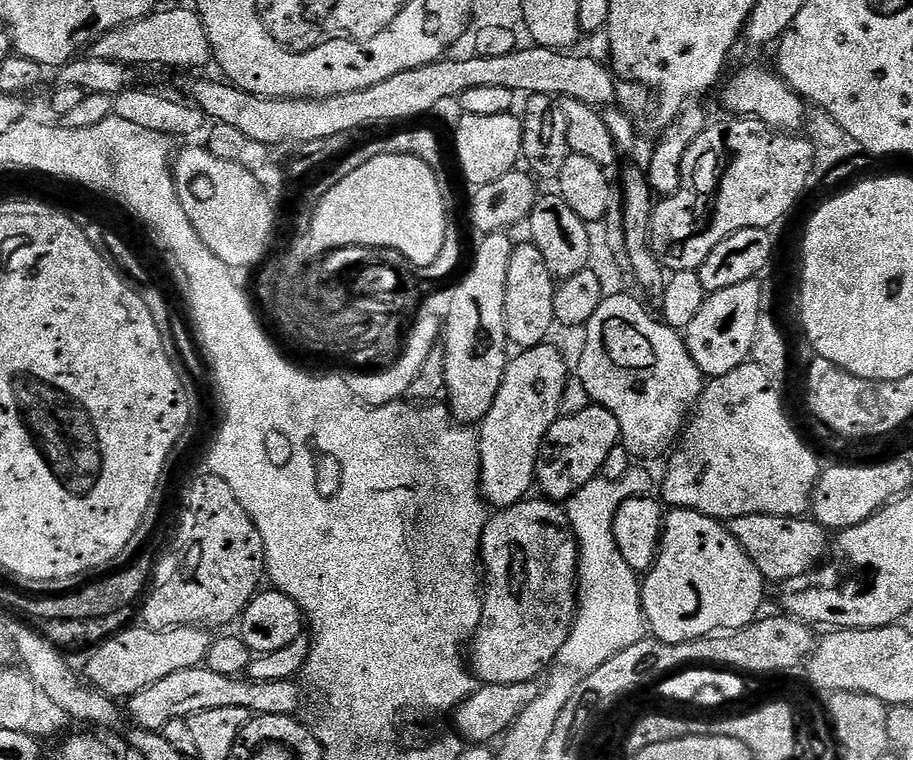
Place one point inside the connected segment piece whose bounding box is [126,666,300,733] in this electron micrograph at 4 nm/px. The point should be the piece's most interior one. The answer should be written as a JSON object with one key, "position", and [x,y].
{"position":[179,696]}

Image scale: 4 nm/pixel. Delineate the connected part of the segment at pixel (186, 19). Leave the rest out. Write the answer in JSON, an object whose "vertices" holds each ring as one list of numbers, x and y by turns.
{"vertices":[[192,8,157,10,143,20,115,28,91,45,91,55,103,60,117,60,119,64,165,64,168,68,200,68,213,59,212,47,199,11]]}

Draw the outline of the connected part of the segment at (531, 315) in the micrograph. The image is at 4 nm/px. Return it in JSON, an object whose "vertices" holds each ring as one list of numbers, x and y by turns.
{"vertices":[[531,242,517,243,510,254,510,270,506,274,506,306,504,307,506,310,506,334,517,349,533,348,549,339,548,331,556,324,554,298,557,287,557,281,546,266,546,258,542,258,542,250,538,250]]}

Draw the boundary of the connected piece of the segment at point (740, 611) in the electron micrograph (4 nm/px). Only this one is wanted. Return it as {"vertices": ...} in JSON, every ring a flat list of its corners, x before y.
{"vertices":[[673,508,664,517,660,553,640,585,641,604,647,627,655,639,667,644,685,644,691,640,703,640,717,630,735,630,752,623,761,615,764,587,766,581,763,574,756,569,754,562,721,521,694,510]]}

